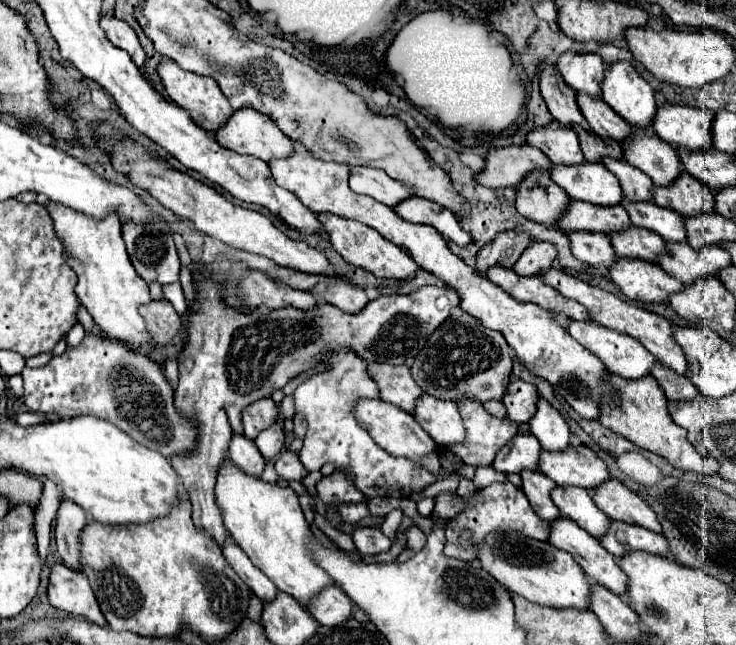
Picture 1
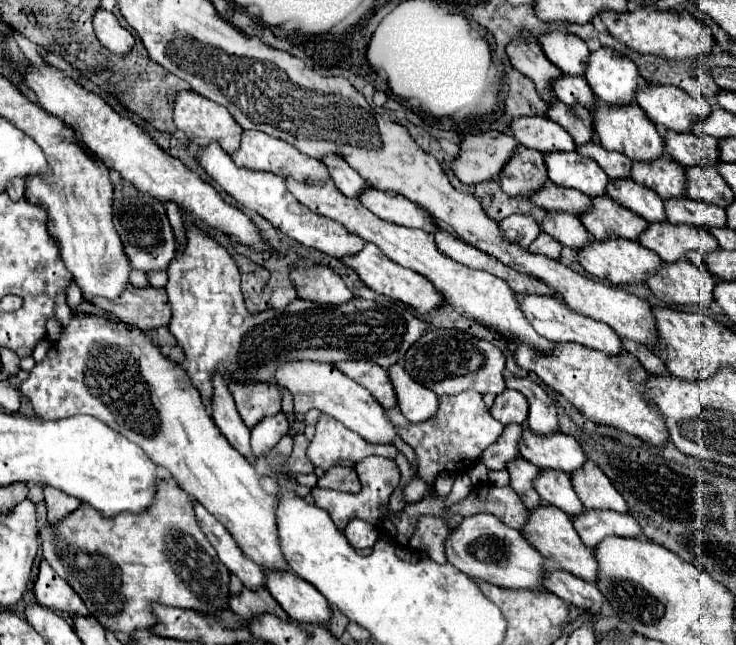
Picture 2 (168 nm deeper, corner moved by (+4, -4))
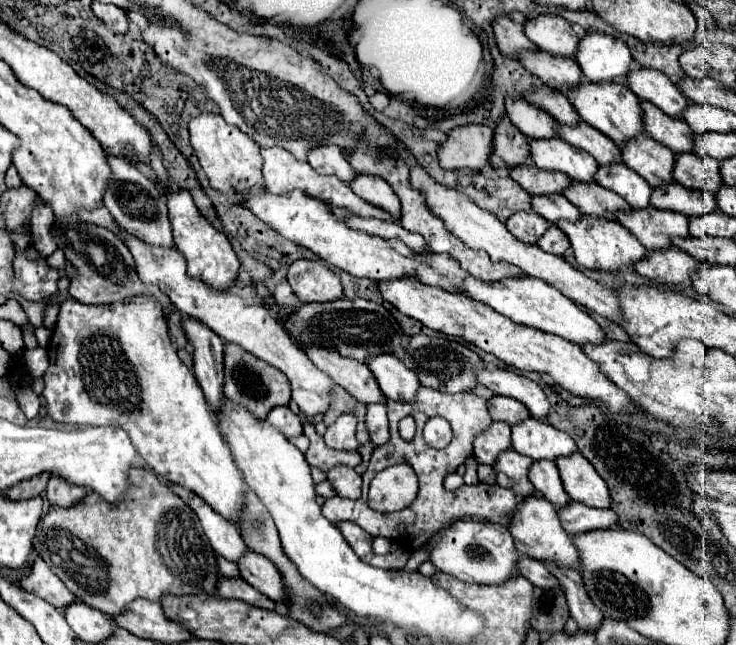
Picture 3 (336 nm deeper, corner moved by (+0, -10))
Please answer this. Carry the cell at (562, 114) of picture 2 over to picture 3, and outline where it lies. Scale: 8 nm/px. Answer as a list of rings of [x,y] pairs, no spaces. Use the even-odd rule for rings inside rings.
[[[535,87],[535,91],[529,93],[529,103],[543,109],[563,125],[575,127],[581,121],[571,101],[565,95],[557,95],[557,91],[549,91],[549,87]]]

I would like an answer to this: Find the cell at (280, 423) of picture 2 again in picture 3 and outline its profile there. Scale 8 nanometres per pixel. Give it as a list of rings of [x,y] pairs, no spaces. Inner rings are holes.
[[[275,407],[267,419],[265,419],[269,425],[273,425],[275,429],[279,429],[287,439],[293,439],[297,435],[303,433],[303,427],[301,427],[301,421],[295,413],[291,413],[289,407]]]

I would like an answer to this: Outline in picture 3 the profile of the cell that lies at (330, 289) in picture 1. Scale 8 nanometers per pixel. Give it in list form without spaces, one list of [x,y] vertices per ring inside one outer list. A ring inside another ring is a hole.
[[[309,259],[293,261],[287,273],[293,293],[303,303],[327,303],[343,297],[339,277],[325,265]]]

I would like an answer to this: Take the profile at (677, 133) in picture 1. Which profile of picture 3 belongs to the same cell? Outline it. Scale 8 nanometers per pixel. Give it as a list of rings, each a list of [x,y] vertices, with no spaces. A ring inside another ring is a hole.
[[[655,69],[631,71],[627,83],[629,83],[629,89],[639,99],[653,103],[655,107],[659,107],[665,115],[673,119],[681,119],[685,107],[689,105],[681,89],[675,83],[671,83],[671,79],[663,75],[661,71],[655,71]]]

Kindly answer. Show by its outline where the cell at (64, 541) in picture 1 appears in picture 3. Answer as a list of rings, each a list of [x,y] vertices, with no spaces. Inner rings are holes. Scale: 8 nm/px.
[[[51,477],[47,485],[47,499],[53,507],[73,507],[85,497],[85,487],[67,487],[67,483],[61,483],[61,479]]]

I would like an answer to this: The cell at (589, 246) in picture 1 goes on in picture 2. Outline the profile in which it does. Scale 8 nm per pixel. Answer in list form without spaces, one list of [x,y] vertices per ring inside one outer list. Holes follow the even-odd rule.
[[[545,213],[545,225],[541,229],[569,249],[581,249],[591,241],[581,219],[569,217],[569,213]]]

